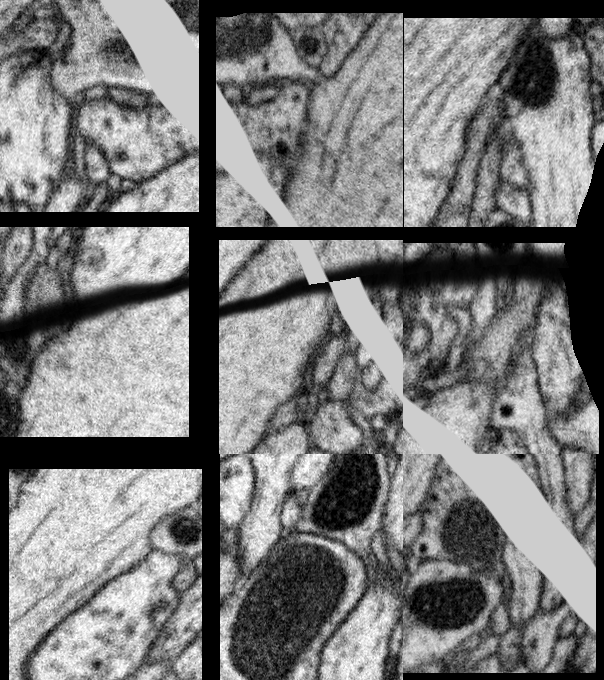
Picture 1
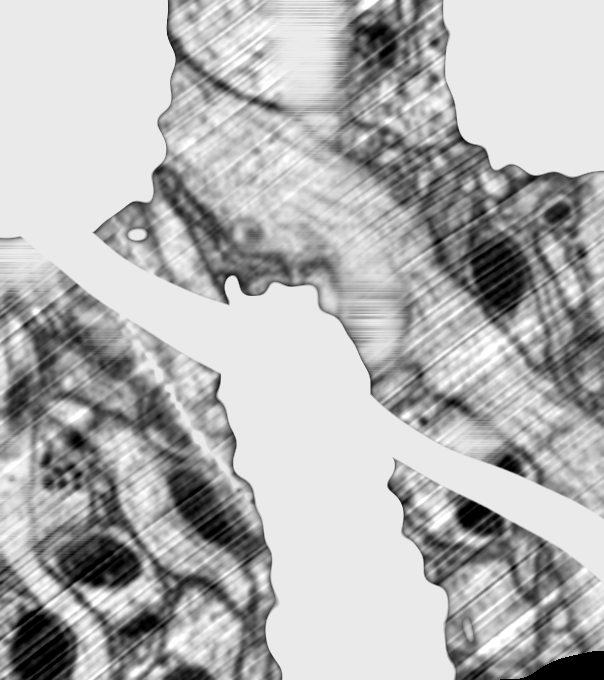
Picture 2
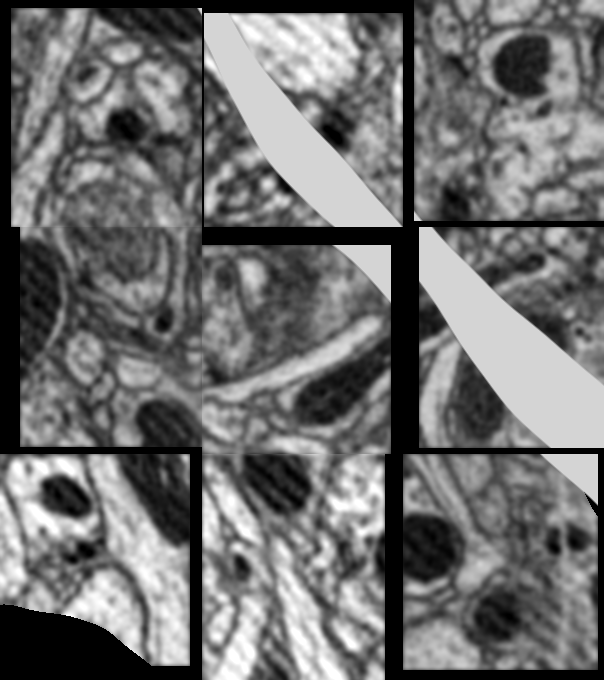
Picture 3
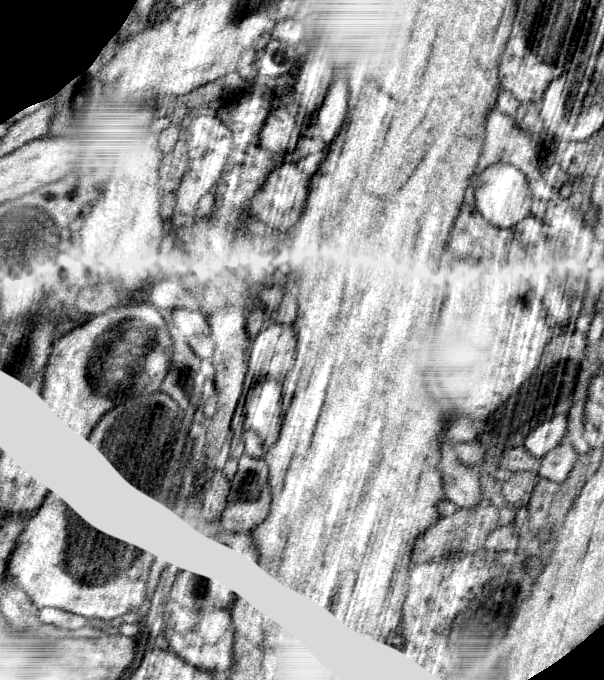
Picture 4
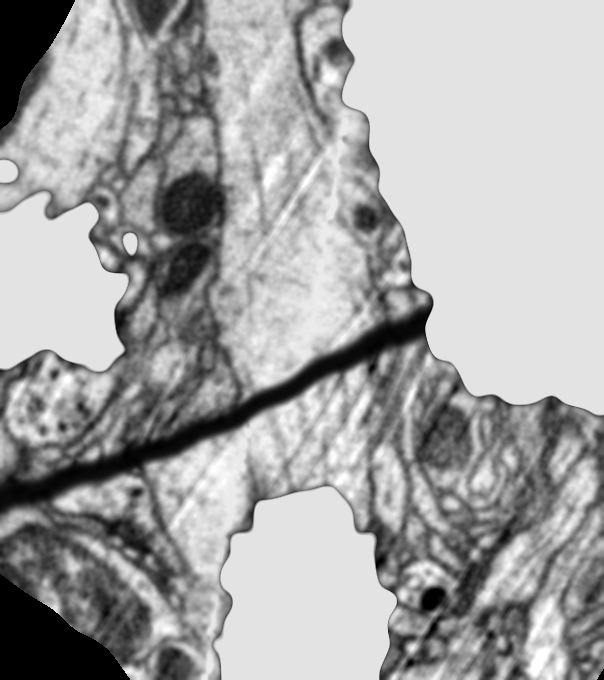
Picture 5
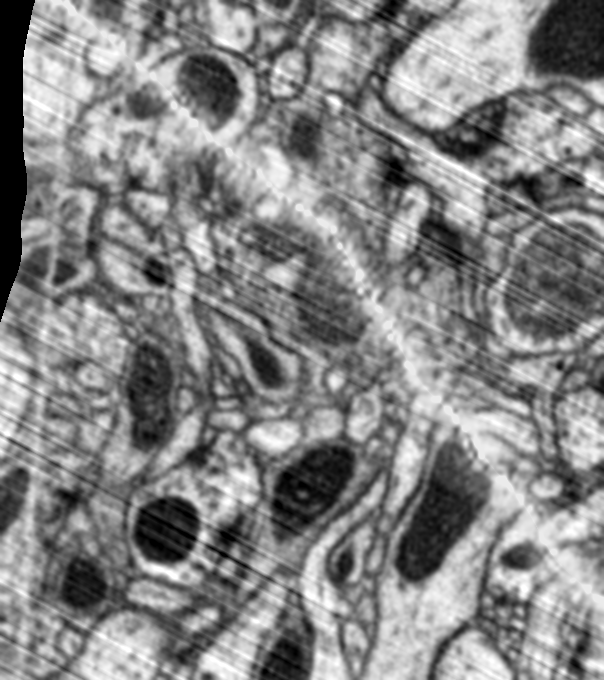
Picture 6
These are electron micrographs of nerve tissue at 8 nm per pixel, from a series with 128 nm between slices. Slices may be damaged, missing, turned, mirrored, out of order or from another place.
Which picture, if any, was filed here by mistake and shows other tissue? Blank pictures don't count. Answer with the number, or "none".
none

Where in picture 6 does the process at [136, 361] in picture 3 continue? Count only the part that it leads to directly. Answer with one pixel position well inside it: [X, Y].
[520, 433]

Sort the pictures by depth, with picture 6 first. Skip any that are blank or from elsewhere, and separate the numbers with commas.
6, 3, 2, 5, 1, 4

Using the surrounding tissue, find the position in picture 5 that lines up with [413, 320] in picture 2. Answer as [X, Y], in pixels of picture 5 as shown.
[306, 213]

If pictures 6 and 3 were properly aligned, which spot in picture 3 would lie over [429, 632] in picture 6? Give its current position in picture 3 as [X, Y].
[152, 592]

